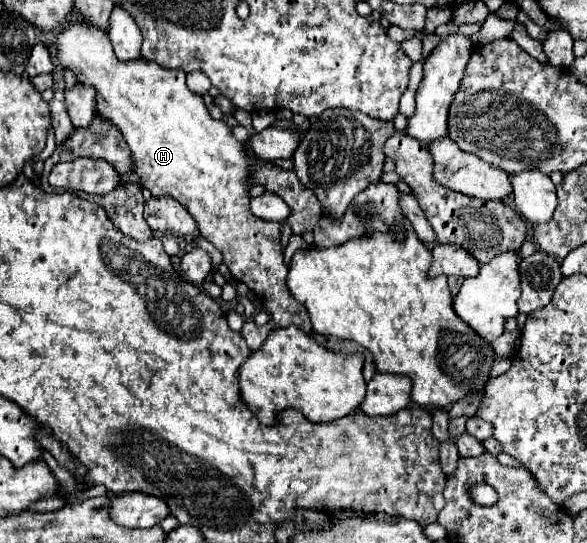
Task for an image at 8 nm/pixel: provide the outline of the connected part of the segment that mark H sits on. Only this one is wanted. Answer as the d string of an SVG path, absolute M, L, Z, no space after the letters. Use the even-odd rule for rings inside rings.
M72 21L68 29L64 29L56 41L56 59L64 69L74 71L76 81L82 85L90 85L96 89L96 109L98 115L102 115L106 121L118 127L118 131L124 135L132 157L136 161L136 175L146 185L146 189L154 197L174 197L180 205L186 207L186 211L194 217L198 231L204 239L208 239L216 249L222 251L224 263L228 265L232 277L236 281L242 281L250 287L250 291L260 299L264 309L272 315L274 323L278 327L296 325L304 333L312 333L312 325L308 321L308 313L304 305L300 305L292 293L286 287L286 273L288 267L284 263L284 249L280 245L280 227L284 223L268 223L252 215L250 211L250 197L244 187L246 177L252 173L254 183L266 185L268 191L280 195L292 209L292 215L288 217L288 225L292 227L294 235L302 235L306 231L312 231L322 215L322 205L316 199L316 195L306 189L294 171L282 171L270 163L256 163L244 149L242 141L236 141L232 137L232 129L224 121L214 121L202 101L200 95L194 95L186 85L186 73L182 69L162 69L154 61L118 61L110 39L102 29L96 29L96 25L88 25L86 21Z

